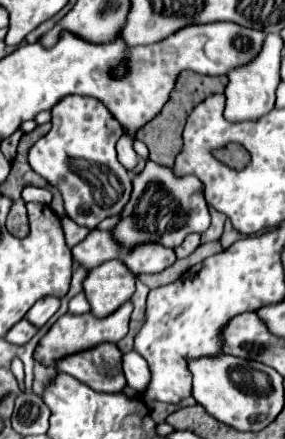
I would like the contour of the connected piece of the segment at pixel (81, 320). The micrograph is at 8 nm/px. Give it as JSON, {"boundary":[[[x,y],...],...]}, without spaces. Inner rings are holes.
{"boundary":[[[126,303],[116,313],[112,313],[110,317],[104,317],[104,319],[98,319],[92,313],[86,313],[86,315],[70,315],[70,313],[66,313],[62,317],[58,317],[58,321],[50,327],[50,331],[40,339],[40,343],[38,343],[36,351],[34,351],[34,359],[38,363],[42,363],[44,367],[56,367],[60,359],[64,359],[68,355],[74,355],[78,351],[86,351],[90,347],[96,347],[98,343],[104,343],[104,341],[118,343],[128,333],[130,313],[132,313],[132,303]]]}

